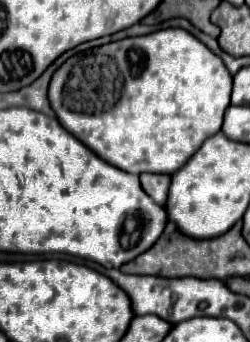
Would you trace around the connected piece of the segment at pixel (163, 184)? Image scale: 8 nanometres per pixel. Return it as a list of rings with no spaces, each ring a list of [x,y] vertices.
[[[142,173],[142,175],[140,175],[142,189],[152,197],[154,203],[158,203],[158,205],[162,205],[162,207],[164,207],[166,199],[168,199],[170,181],[172,181],[170,175],[152,175],[152,173]]]

